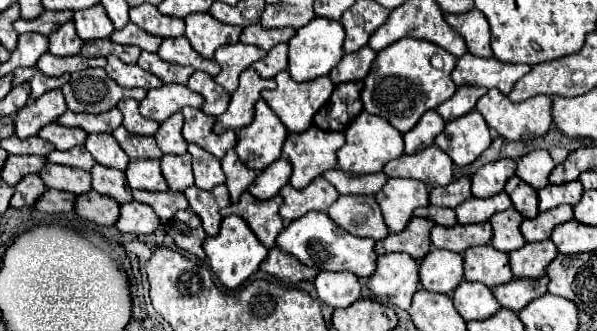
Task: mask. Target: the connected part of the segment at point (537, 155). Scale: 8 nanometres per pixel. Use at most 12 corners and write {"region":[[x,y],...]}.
{"region":[[546,150],[516,162],[516,176],[540,190],[556,164]]}

